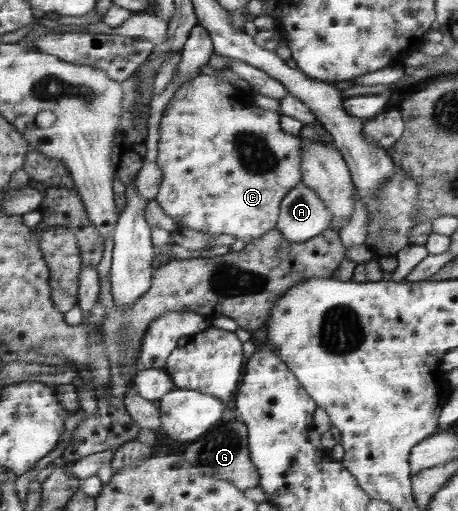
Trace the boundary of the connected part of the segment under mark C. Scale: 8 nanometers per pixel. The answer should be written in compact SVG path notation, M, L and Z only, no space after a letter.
M198 75L184 81L164 106L158 123L158 140L156 143L155 163L162 173L161 183L154 200L160 208L174 221L177 228L188 227L198 232L208 233L212 236L230 234L235 240L250 243L260 238L264 233L275 228L277 214L280 210L281 200L290 189L301 182L301 154L303 153L303 140L299 135L285 133L280 128L279 112L262 110L254 105L247 92L235 89L230 83L215 75Z

